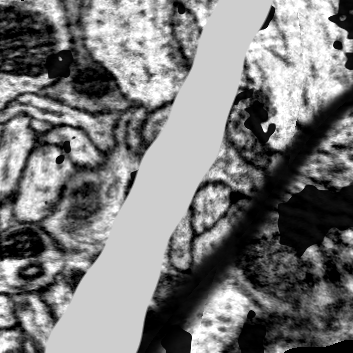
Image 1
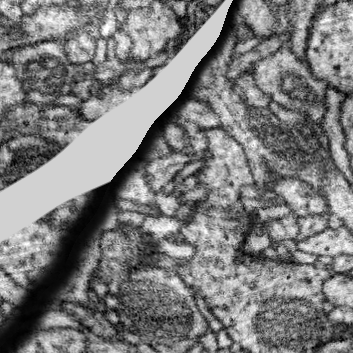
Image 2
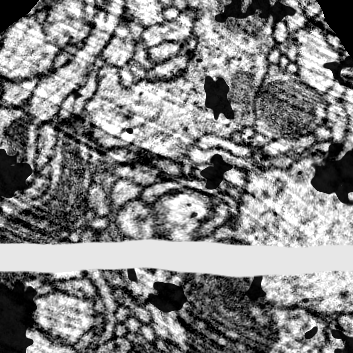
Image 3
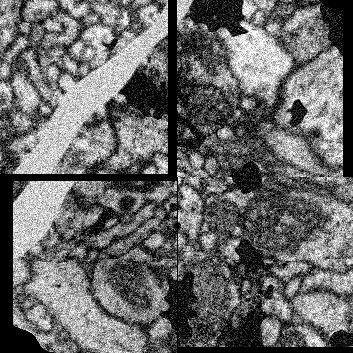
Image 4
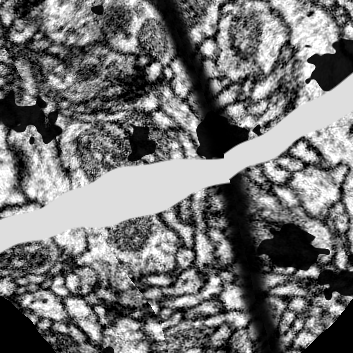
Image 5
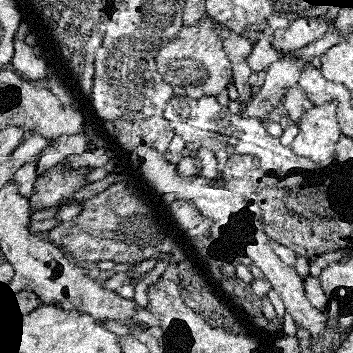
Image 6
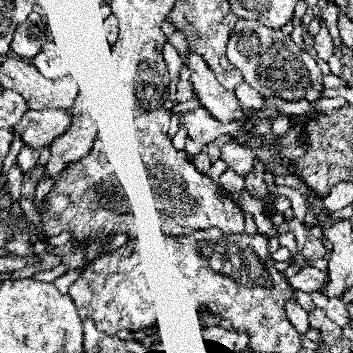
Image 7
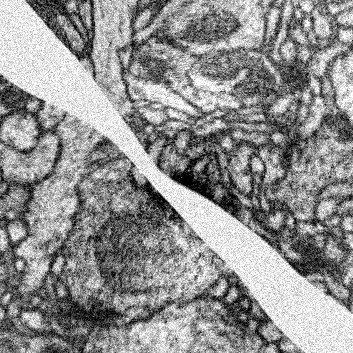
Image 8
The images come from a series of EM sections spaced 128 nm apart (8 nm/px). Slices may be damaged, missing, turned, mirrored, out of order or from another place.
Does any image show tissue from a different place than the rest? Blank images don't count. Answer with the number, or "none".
1

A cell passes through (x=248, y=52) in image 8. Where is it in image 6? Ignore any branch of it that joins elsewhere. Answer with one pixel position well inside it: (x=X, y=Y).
(x=200, y=119)

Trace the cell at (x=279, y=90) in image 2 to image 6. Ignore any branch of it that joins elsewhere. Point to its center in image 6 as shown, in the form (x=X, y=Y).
(x=193, y=61)

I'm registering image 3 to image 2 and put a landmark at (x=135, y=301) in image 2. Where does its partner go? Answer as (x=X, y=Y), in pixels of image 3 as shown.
(x=295, y=126)

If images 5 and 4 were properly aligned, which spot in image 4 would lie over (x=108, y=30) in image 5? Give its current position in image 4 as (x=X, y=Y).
(x=271, y=211)

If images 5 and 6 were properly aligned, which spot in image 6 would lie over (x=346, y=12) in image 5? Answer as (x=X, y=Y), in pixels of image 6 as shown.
(x=269, y=20)

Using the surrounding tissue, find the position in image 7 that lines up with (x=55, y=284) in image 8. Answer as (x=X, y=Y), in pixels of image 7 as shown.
(x=43, y=235)

